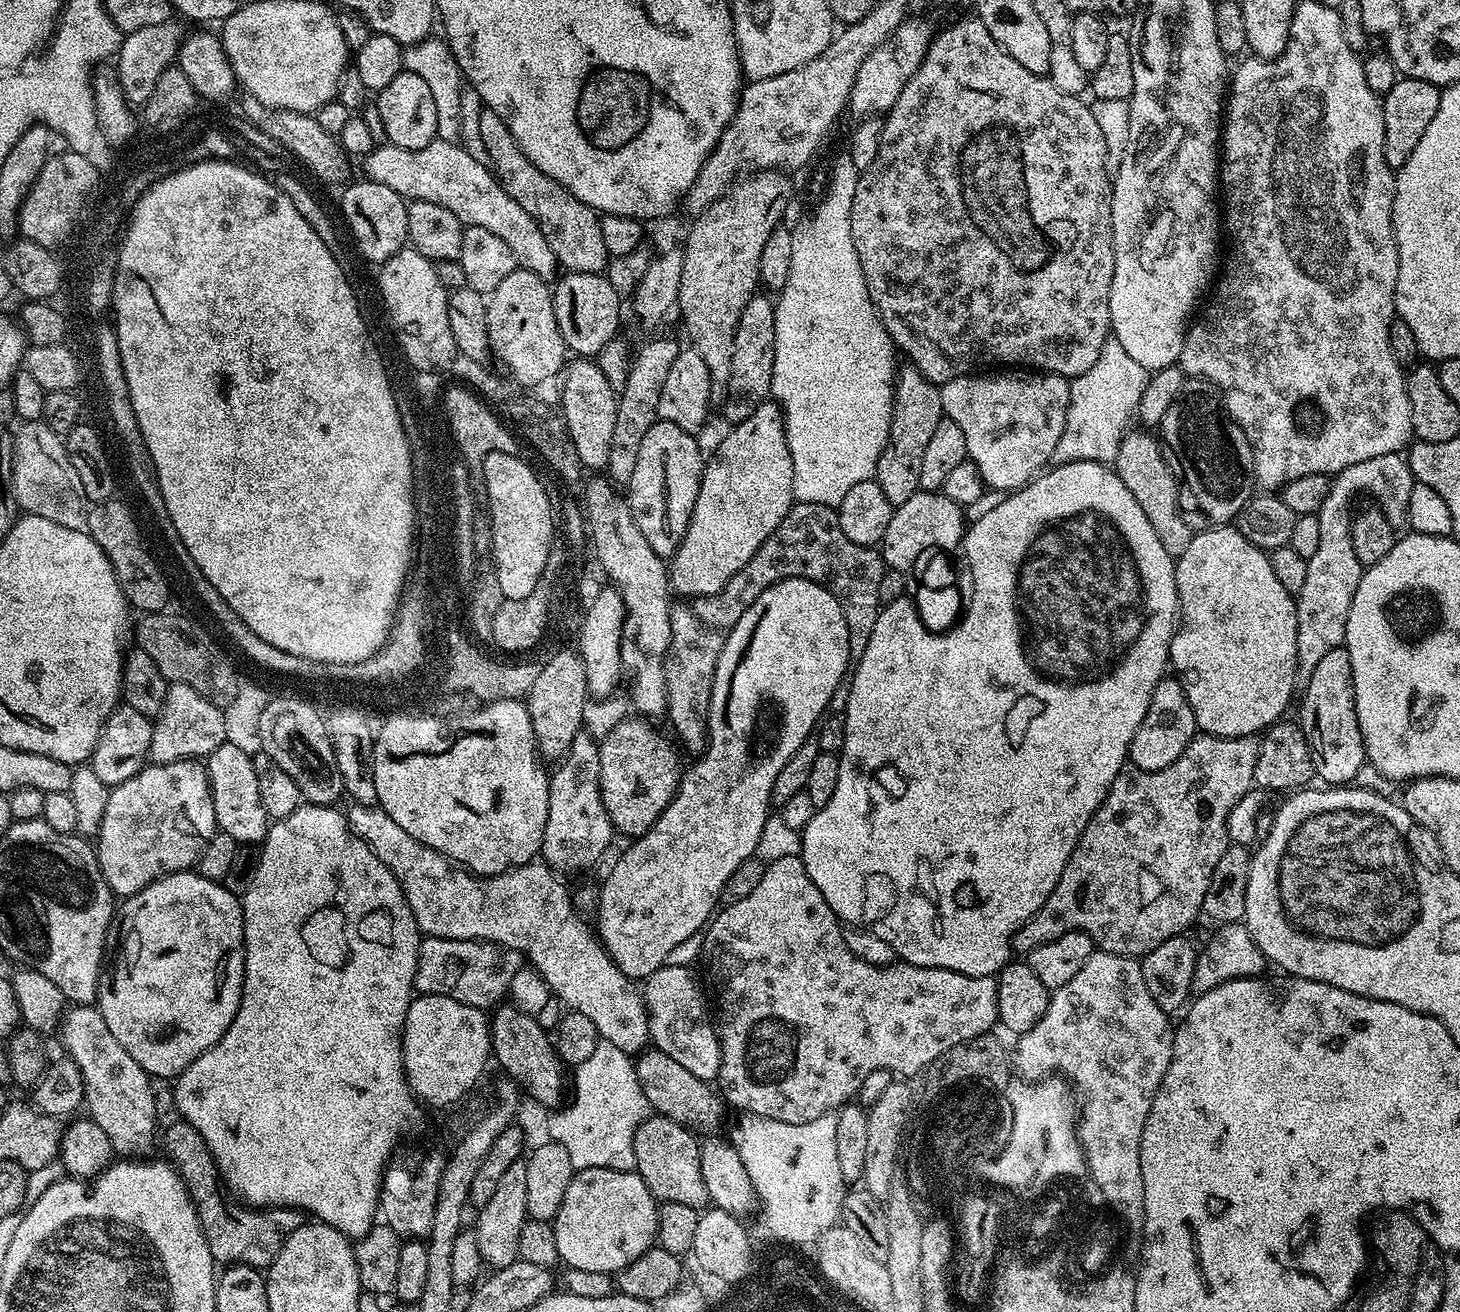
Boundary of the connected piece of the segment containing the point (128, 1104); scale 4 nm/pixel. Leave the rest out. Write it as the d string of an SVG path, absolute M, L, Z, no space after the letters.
M78 1004L69 1007L64 1013L64 1019L58 1029L58 1036L64 1044L67 1059L76 1063L76 1069L80 1071L80 1077L84 1083L84 1104L88 1108L87 1115L102 1131L106 1138L110 1138L113 1153L124 1158L140 1158L152 1148L152 1143L157 1143L158 1128L156 1132L156 1092L152 1089L153 1081L148 1073L122 1050L118 1038L110 1034L110 1026L106 1026L106 1018L102 1018L99 1007L90 1004Z

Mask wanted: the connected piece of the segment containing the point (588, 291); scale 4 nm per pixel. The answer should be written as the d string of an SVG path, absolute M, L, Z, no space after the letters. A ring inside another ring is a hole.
M565 271L552 288L554 318L558 318L558 330L569 353L580 358L594 358L606 346L617 339L620 328L620 300L622 293L610 286L607 275L598 272Z

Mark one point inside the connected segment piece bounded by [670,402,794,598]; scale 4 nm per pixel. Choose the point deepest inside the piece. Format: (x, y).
(747, 487)

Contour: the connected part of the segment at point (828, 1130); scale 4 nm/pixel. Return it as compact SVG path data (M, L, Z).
M836 1112L822 1114L822 1118L814 1118L814 1122L791 1124L790 1122L774 1122L761 1116L739 1117L741 1120L732 1128L730 1142L738 1150L738 1158L742 1158L742 1166L746 1166L746 1174L750 1174L750 1182L756 1191L758 1211L763 1215L763 1225L768 1232L779 1236L788 1236L786 1224L796 1222L796 1214L810 1212L810 1236L816 1232L823 1234L822 1228L837 1227L840 1220L840 1207L844 1201L846 1183L843 1180L841 1167L838 1166L837 1147L834 1144Z

